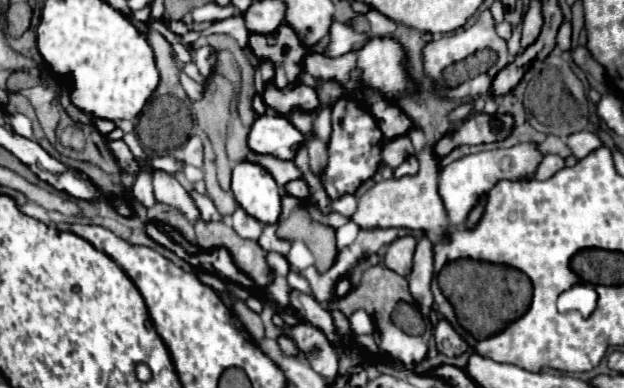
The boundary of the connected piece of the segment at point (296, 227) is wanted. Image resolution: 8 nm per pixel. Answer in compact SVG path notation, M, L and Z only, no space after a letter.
M306 206L294 208L288 218L278 222L278 236L286 240L304 240L316 258L318 270L326 270L336 260L334 228L312 220Z

